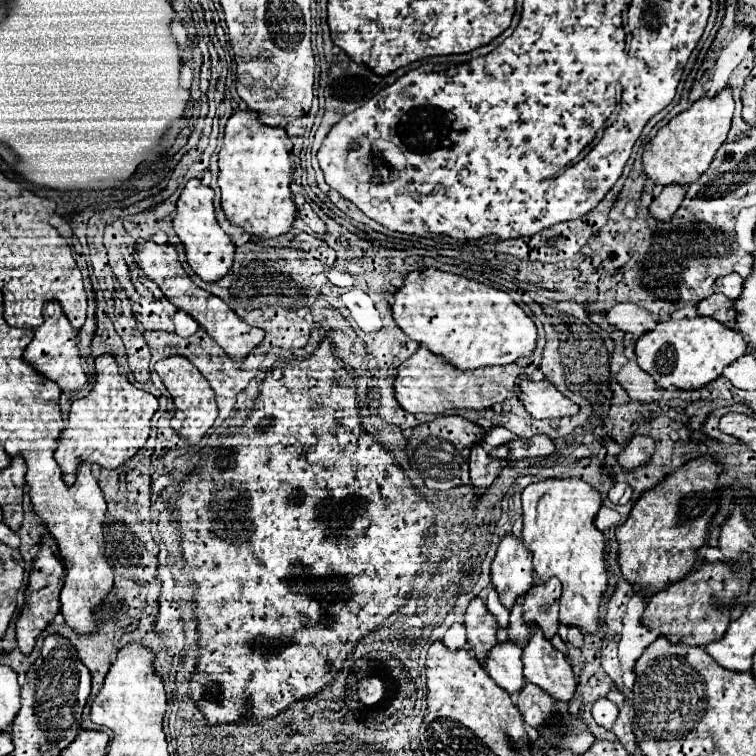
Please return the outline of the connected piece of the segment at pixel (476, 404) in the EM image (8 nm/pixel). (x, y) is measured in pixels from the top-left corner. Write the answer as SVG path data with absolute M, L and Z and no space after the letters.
M424 345L408 357L400 367L394 381L394 397L398 405L408 413L432 413L444 415L452 409L490 409L496 403L514 395L514 383L520 377L522 367L510 363L506 367L480 367L474 371L452 369L452 365L444 365L442 357L436 357Z

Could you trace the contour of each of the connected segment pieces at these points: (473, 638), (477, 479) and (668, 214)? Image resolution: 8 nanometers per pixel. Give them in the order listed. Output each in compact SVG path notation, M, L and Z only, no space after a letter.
M478 597L472 599L466 611L466 637L476 659L484 665L484 657L488 657L490 649L496 645L496 621Z
M474 445L472 447L472 455L470 455L470 481L476 489L476 497L482 497L484 491L492 485L492 481L496 477L484 477L488 475L488 465L492 463L492 457L484 451L482 445Z
M672 185L672 189L662 189L662 193L650 205L650 215L662 223L670 221L676 209L680 207L684 193L686 189L676 189L676 185Z

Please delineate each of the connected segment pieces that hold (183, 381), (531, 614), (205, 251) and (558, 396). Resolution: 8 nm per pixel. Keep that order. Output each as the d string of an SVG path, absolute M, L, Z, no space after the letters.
M178 355L166 357L166 359L158 361L154 369L160 375L162 383L166 385L166 389L168 389L168 393L170 393L174 405L176 405L170 427L176 431L178 437L186 439L188 445L196 445L206 435L206 431L214 425L214 421L218 417L218 407L216 407L212 387L208 385L204 375L186 357L178 357Z
M552 577L544 585L534 585L524 595L524 621L528 627L540 629L546 639L552 639L558 633L558 599L560 581L556 581L556 577Z
M190 179L176 203L176 215L174 215L174 231L184 245L186 261L192 267L192 271L202 281L208 283L220 281L230 271L234 261L234 245L216 221L212 199L214 199L214 191L210 187L204 187L198 179Z
M522 379L520 383L520 399L524 409L534 419L554 419L554 417L572 417L578 413L578 405L568 401L552 383L546 379L530 381Z

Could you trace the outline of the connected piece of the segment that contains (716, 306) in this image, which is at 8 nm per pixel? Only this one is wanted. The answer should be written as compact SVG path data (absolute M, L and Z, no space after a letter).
M714 293L712 297L700 301L698 305L698 315L704 315L704 317L712 317L720 323L724 323L726 327L734 329L734 321L738 317L736 309L734 309L734 301L728 301L722 293Z

